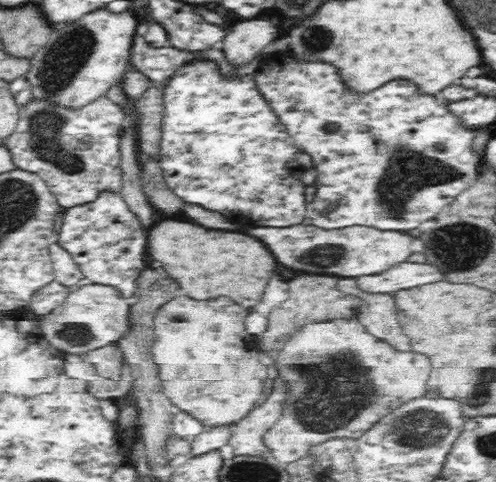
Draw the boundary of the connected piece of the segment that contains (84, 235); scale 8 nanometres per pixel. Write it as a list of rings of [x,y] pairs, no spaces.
[[[116,190],[98,192],[96,200],[63,210],[63,222],[58,234],[58,244],[66,252],[92,285],[114,287],[124,296],[130,296],[137,288],[139,274],[146,266],[146,236],[131,208],[118,198]]]

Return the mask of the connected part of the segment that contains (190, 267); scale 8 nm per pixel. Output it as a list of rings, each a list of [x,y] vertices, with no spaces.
[[[164,220],[148,232],[148,250],[154,260],[180,284],[186,296],[208,300],[220,296],[232,298],[244,310],[262,306],[262,294],[268,280],[276,274],[278,262],[266,246],[246,234],[208,230],[204,226]]]

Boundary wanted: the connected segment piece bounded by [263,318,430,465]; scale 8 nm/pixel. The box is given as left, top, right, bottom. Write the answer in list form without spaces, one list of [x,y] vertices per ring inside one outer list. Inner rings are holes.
[[[338,318],[303,326],[300,334],[292,336],[292,354],[280,352],[276,364],[280,364],[280,376],[292,380],[292,400],[304,400],[304,404],[308,404],[284,408],[278,422],[263,435],[263,444],[270,458],[284,465],[303,459],[312,448],[328,440],[359,439],[384,414],[416,396],[422,396],[430,374],[430,362],[426,356],[396,352],[386,341],[372,336],[368,328],[360,324],[359,318]],[[320,400],[324,400],[324,404],[320,404]]]

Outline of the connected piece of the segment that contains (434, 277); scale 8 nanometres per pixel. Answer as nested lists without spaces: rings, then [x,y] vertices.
[[[402,262],[402,264],[396,264],[390,272],[382,272],[380,276],[356,278],[356,286],[368,294],[394,294],[398,290],[442,280],[442,273],[427,262],[424,264]]]

